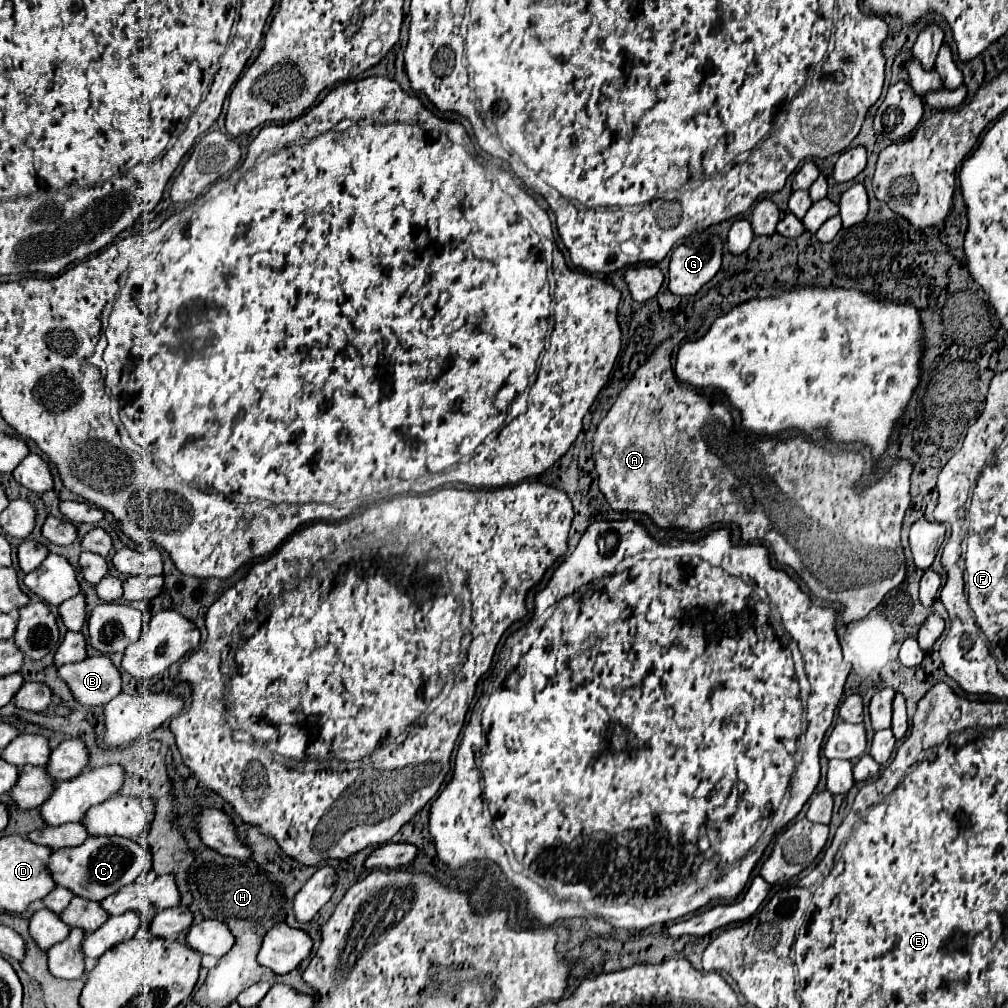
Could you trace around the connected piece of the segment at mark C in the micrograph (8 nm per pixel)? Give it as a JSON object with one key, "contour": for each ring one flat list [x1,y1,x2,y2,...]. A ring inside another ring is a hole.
{"contour":[[90,836,84,844,74,848,56,850,50,856,50,872,60,886,70,888,76,896,90,900,104,900,106,896,118,892,122,886,134,882,142,872,152,868,152,852,148,846,134,842,124,836]]}

